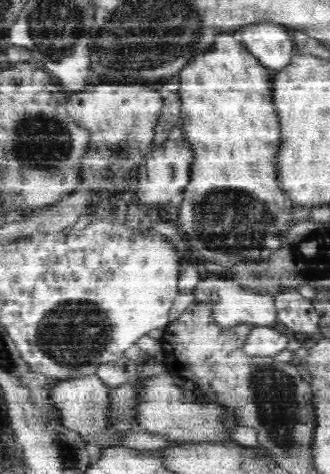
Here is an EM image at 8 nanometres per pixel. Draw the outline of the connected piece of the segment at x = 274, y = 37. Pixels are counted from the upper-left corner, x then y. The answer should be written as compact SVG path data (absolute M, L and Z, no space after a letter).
M265 21L255 26L245 26L237 32L237 36L247 50L276 72L289 66L298 53L294 32L295 29L283 24Z

